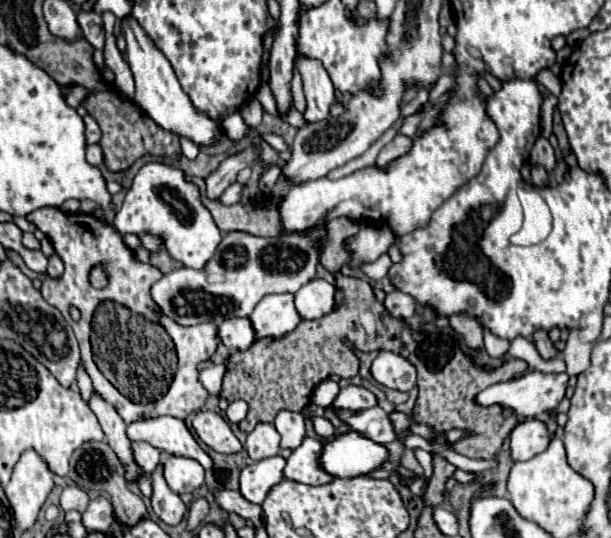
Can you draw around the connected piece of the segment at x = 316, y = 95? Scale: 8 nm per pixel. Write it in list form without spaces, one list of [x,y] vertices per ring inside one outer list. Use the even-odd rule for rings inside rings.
[[[296,53],[294,67],[302,77],[304,95],[308,101],[306,107],[306,121],[314,123],[320,119],[326,119],[330,113],[330,105],[334,101],[334,85],[330,81],[328,71],[324,71],[322,63],[318,59],[308,59],[306,55]]]

